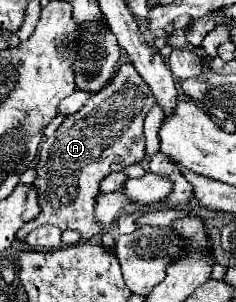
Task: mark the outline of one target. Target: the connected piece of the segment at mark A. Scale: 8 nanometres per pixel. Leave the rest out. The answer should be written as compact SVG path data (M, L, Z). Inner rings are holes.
M124 63L110 79L110 85L90 97L80 111L68 115L56 133L40 145L36 179L32 185L38 189L38 203L42 209L34 221L20 229L18 237L22 239L40 225L56 225L62 231L74 229L84 241L98 235L104 229L94 215L100 181L110 173L124 171L128 165L144 159L142 123L152 105L154 95L148 85L136 73L134 65Z

